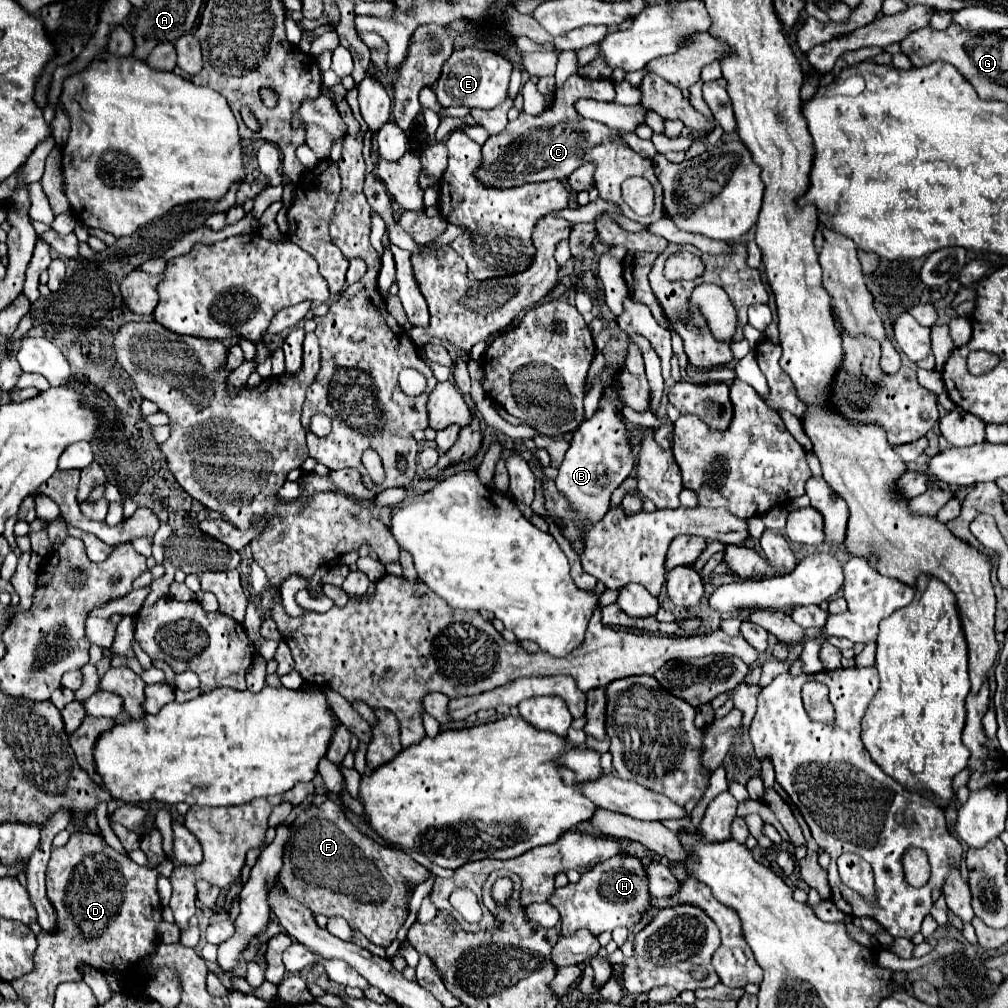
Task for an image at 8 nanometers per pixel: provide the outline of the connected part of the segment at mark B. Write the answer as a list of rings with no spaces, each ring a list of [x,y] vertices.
[[[613,371],[611,385],[605,387],[603,397],[599,399],[599,409],[573,433],[573,443],[565,453],[559,475],[555,477],[559,491],[567,495],[569,503],[591,521],[599,521],[599,517],[605,515],[613,491],[633,473],[637,465],[637,457],[631,447],[631,431],[621,415],[625,403],[621,399],[619,383],[619,371]]]

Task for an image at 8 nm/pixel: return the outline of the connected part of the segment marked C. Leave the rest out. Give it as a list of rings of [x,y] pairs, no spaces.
[[[573,73],[565,81],[565,85],[555,93],[551,109],[545,109],[537,117],[529,117],[527,113],[521,113],[515,121],[511,121],[507,125],[505,131],[501,131],[499,135],[493,135],[485,141],[481,165],[475,169],[477,181],[487,187],[495,187],[495,189],[511,189],[511,187],[519,187],[523,183],[533,183],[533,181],[565,179],[587,159],[587,161],[595,163],[597,189],[603,199],[609,199],[615,203],[625,203],[621,197],[621,183],[633,175],[641,175],[655,189],[655,209],[647,217],[631,215],[631,219],[639,221],[643,225],[649,225],[649,223],[665,217],[661,183],[657,181],[657,177],[653,173],[653,161],[643,159],[627,143],[603,143],[605,139],[611,139],[617,133],[603,123],[589,121],[589,119],[575,115],[573,103],[581,97],[613,101],[613,97],[615,97],[613,81],[611,79],[587,79],[587,77],[581,77],[579,73]]]

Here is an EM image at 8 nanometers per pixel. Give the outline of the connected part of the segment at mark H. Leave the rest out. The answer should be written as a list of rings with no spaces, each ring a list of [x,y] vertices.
[[[617,853],[583,873],[579,883],[555,889],[549,903],[561,913],[561,935],[569,937],[579,929],[589,929],[593,935],[601,935],[617,927],[635,929],[635,925],[649,917],[649,899],[649,877],[641,859],[629,853]]]

